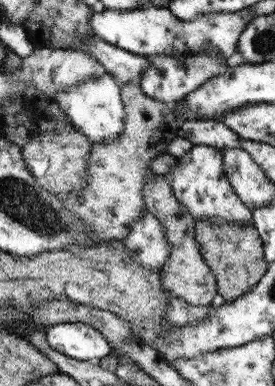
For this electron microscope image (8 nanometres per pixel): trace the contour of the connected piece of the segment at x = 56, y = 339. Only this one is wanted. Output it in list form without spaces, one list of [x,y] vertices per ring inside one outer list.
[[[81,322],[47,326],[46,334],[54,350],[75,360],[95,362],[95,358],[107,356],[113,347],[102,332]]]

